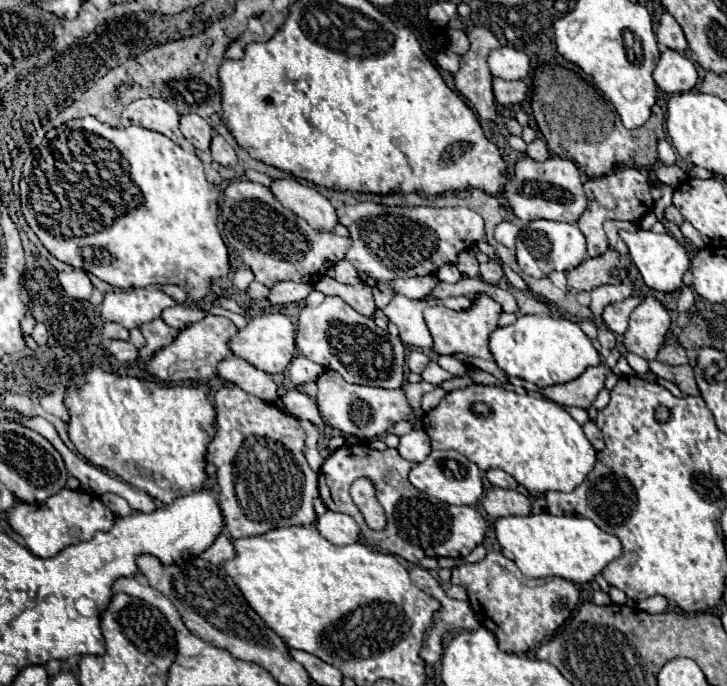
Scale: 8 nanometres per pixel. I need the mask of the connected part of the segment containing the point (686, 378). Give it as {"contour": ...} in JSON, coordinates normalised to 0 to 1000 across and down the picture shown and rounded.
{"contour":[[[894,526],[894,538],[908,552],[916,552],[916,555],[927,558],[945,577],[963,577],[960,561],[955,555],[955,541],[952,541],[952,535],[946,529],[935,532],[935,535],[924,535],[924,532],[913,532],[908,526]]]}

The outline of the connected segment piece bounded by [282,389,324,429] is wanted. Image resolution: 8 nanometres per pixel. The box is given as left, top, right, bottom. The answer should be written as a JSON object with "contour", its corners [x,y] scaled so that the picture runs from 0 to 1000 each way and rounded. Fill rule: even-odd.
{"contour":[[[402,567],[402,570],[396,570],[391,579],[388,579],[388,587],[393,590],[393,596],[402,602],[402,605],[407,605],[407,608],[413,608],[413,611],[424,611],[424,614],[429,614],[435,622],[446,622],[446,614],[443,614],[443,608],[440,608],[440,602],[437,602],[437,593],[435,593],[435,587],[432,587],[432,582],[426,582],[421,573],[415,573],[415,570],[410,570],[410,567]]]}

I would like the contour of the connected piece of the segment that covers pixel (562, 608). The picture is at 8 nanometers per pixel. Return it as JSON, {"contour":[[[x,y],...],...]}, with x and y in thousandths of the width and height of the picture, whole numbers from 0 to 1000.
{"contour":[[[671,803],[657,821],[624,827],[622,853],[635,853],[644,862],[644,876],[657,905],[685,929],[688,946],[696,952],[724,952],[743,940],[784,899],[798,876],[790,850],[770,841],[724,844],[710,821],[688,803]]]}

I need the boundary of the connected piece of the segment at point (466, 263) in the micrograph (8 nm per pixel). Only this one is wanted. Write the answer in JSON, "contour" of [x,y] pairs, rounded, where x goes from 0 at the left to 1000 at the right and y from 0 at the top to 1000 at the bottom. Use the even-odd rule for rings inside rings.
{"contour":[[[642,363],[638,369],[633,369],[630,380],[627,380],[627,389],[644,401],[644,404],[656,404],[659,402],[659,383],[652,375],[652,366],[649,363]]]}

